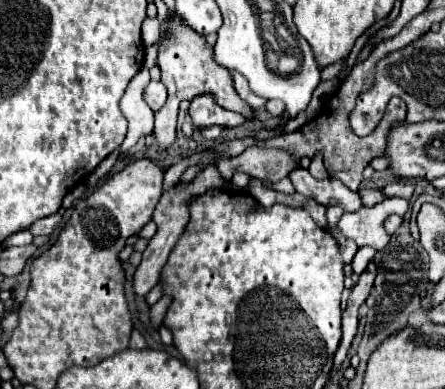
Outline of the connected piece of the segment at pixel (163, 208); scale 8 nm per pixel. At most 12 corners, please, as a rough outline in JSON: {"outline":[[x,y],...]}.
{"outline":[[214,165],[162,193],[156,235],[134,275],[136,295],[158,283],[182,237],[192,199],[224,187]]}

